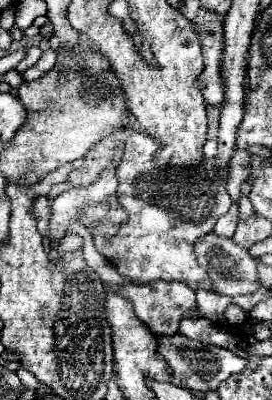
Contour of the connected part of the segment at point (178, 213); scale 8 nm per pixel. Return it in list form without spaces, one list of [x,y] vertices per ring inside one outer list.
[[[120,129],[94,145],[84,157],[84,165],[80,169],[74,169],[64,185],[84,187],[94,183],[96,177],[114,161],[118,143],[124,145],[124,151],[116,169],[116,199],[128,213],[128,219],[126,223],[122,223],[114,237],[104,237],[96,231],[96,225],[108,221],[110,205],[98,203],[94,207],[84,207],[80,211],[80,223],[90,229],[96,251],[104,255],[122,277],[132,279],[138,285],[162,279],[186,283],[194,291],[214,291],[208,273],[200,269],[196,261],[194,245],[200,237],[208,235],[216,219],[226,215],[226,211],[232,207],[232,199],[226,193],[230,167],[218,167],[214,157],[202,159],[202,163],[198,163],[196,167],[160,167],[154,161],[154,155],[160,149],[160,143],[154,137],[134,129]]]

